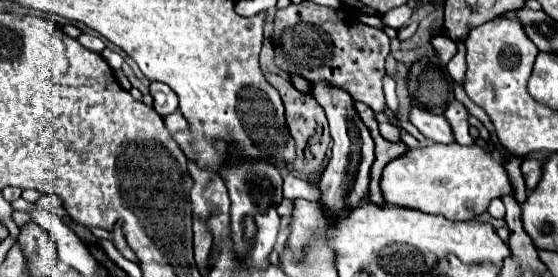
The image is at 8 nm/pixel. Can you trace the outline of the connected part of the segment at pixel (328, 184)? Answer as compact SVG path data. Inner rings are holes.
M312 81L310 95L322 105L330 123L330 135L334 139L332 157L322 173L320 191L322 203L328 207L330 215L346 215L352 207L360 205L360 197L368 189L370 183L370 167L374 163L374 141L368 127L362 123L360 115L354 109L354 99L348 91L334 87L326 81Z

